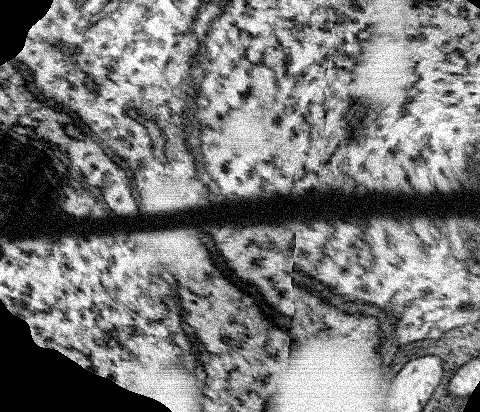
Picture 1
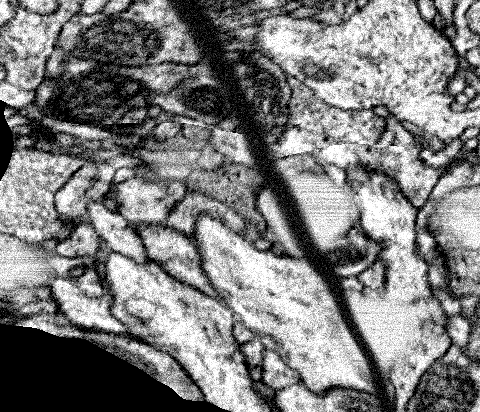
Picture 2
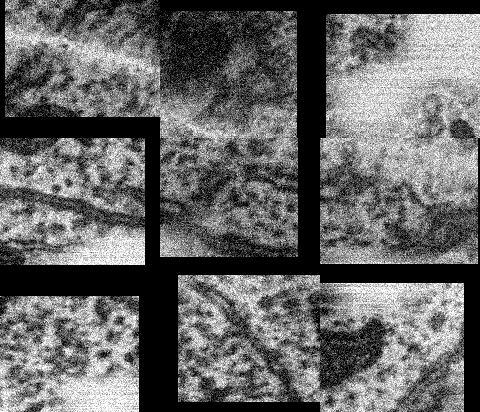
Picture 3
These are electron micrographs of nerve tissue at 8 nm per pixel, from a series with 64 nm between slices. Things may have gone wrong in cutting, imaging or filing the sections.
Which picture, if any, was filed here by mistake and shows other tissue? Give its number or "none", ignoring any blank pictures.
2

